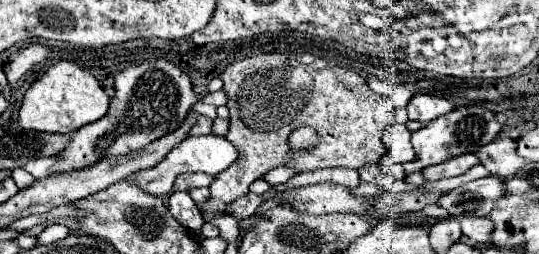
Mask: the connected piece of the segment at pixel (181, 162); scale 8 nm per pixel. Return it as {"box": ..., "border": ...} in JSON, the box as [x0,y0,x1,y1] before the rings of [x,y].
{"box":[127,135,237,197],"border":[[[189,135],[175,149],[171,149],[159,165],[151,167],[151,169],[145,169],[145,171],[137,171],[127,181],[133,181],[139,187],[143,187],[145,191],[149,191],[151,195],[161,197],[161,195],[171,193],[173,183],[181,173],[197,173],[199,171],[199,173],[207,173],[207,175],[217,175],[217,173],[225,171],[235,159],[237,159],[237,149],[225,137],[215,137],[215,135],[197,135],[195,137],[195,135]]]}

